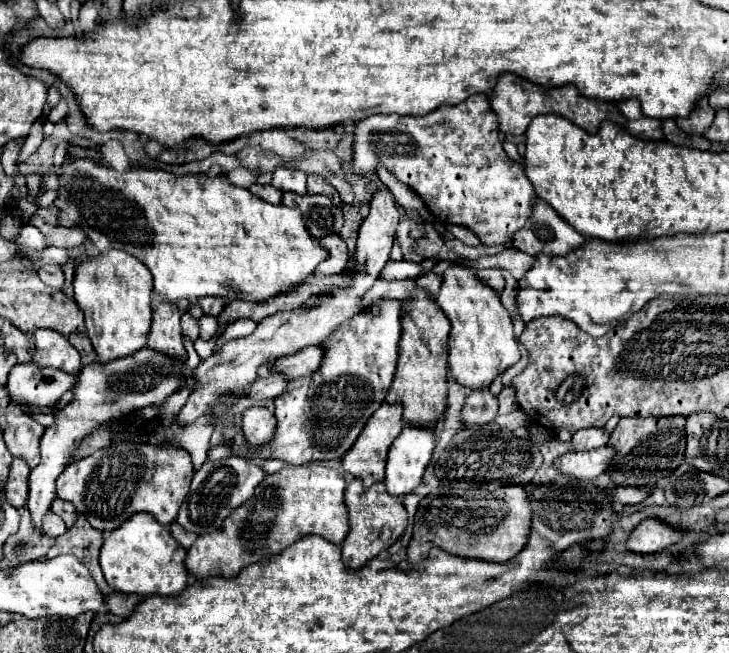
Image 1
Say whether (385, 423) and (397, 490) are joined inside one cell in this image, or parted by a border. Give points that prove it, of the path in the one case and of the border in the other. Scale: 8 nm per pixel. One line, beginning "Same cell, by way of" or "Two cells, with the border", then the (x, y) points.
Two cells, with the border (384, 482), (386, 477), (386, 462), (389, 449), (391, 448), (393, 441), (399, 436), (399, 433), (401, 433), (401, 431), (403, 430), (404, 422)

